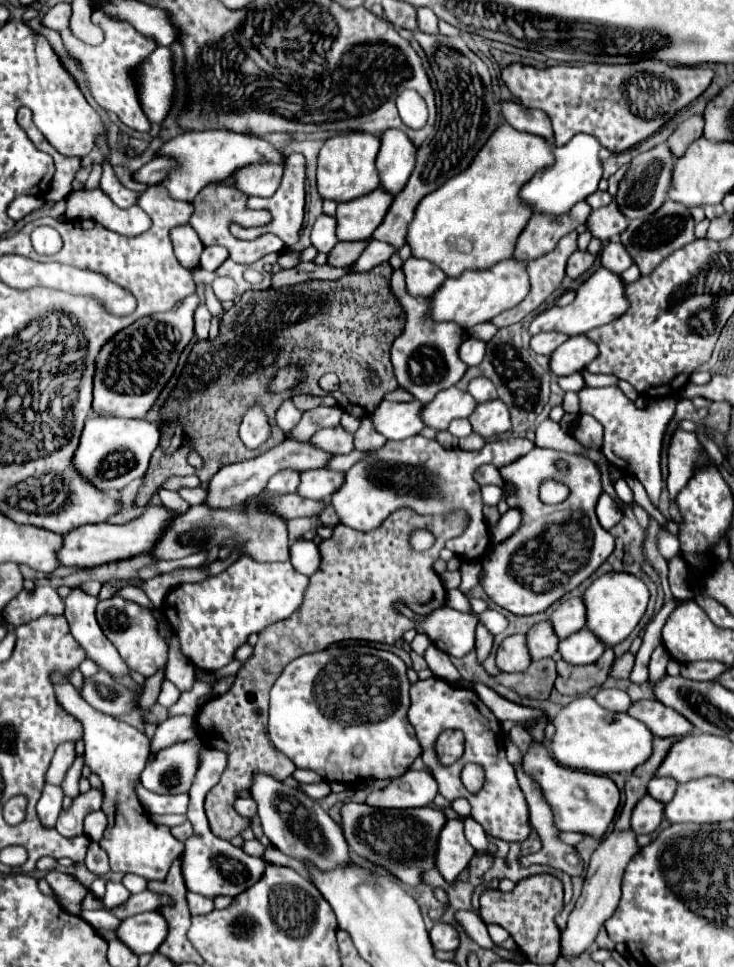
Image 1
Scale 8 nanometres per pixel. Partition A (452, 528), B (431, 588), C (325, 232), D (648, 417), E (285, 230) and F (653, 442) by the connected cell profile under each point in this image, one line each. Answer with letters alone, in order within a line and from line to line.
A B
C
D F
E

